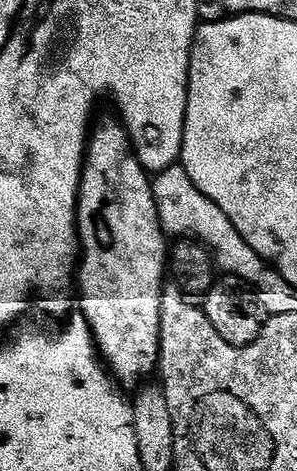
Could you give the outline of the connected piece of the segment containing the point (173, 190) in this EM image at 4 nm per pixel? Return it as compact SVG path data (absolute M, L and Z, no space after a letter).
M175 163L163 169L153 178L152 184L158 218L167 234L189 235L191 238L201 241L210 250L217 268L221 272L223 269L224 272L234 276L231 278L241 279L246 283L255 280L256 255L252 251L252 247L248 247L248 243L242 238L240 231L236 231L236 227L228 219L228 215L224 215L224 211L220 211L220 207L216 207L216 203L212 203L212 199L208 199L208 195L204 195L204 191L200 191L200 187L196 187L196 183L192 183L188 171L182 168L181 164Z

